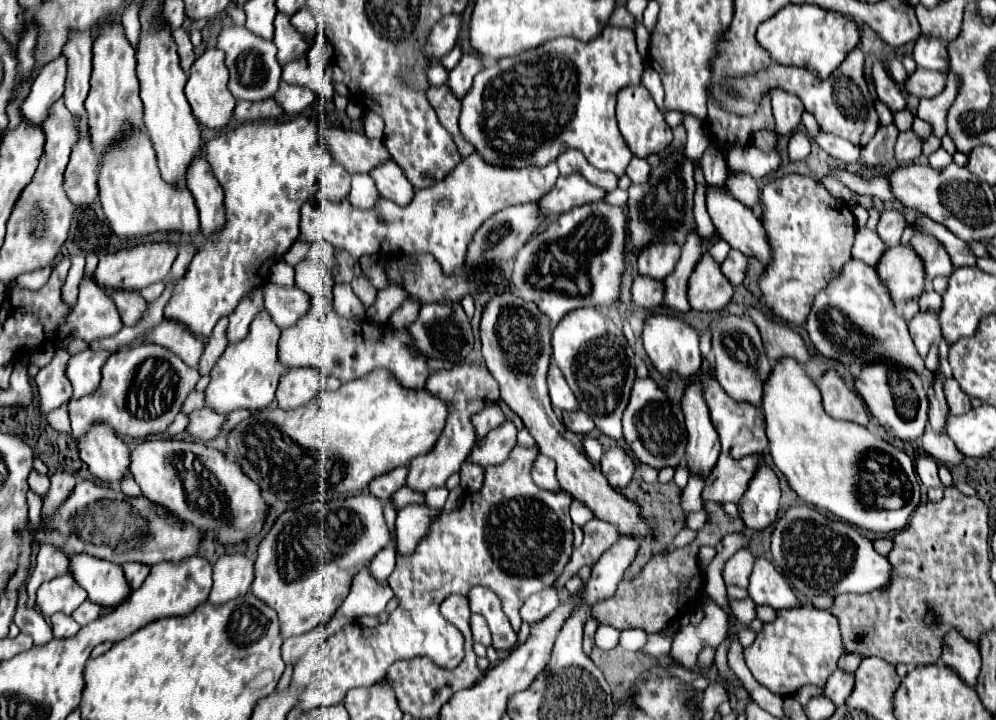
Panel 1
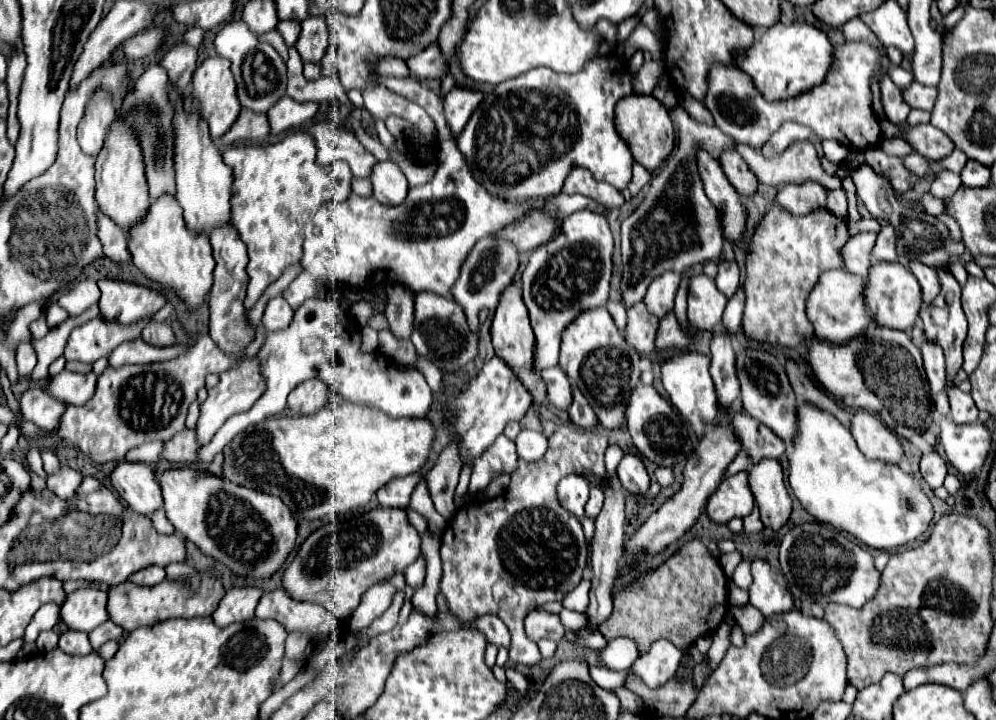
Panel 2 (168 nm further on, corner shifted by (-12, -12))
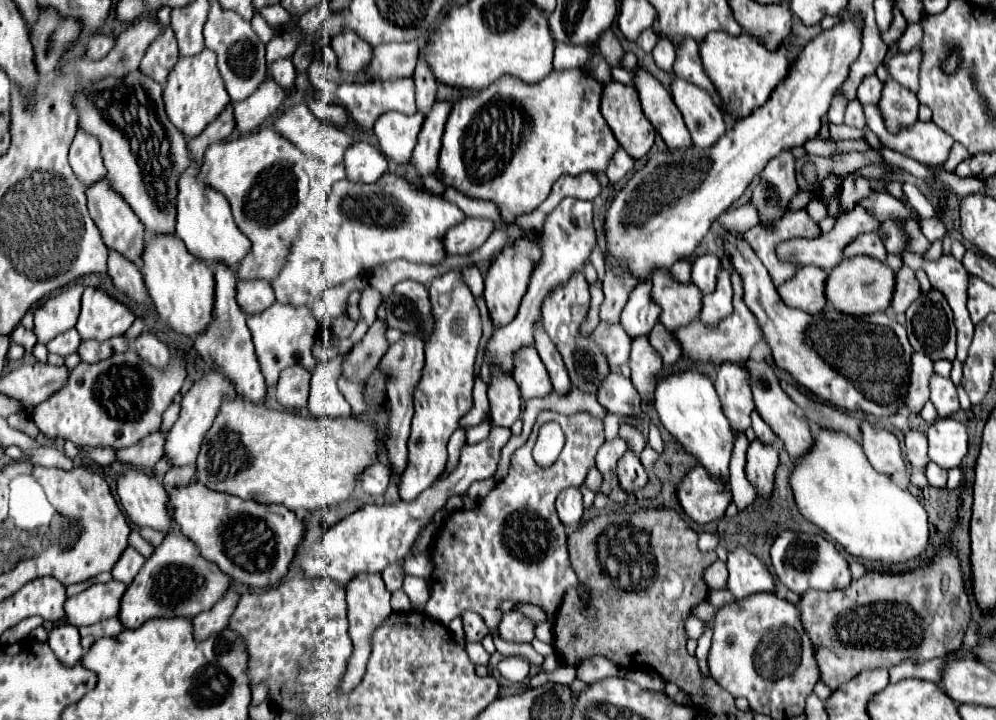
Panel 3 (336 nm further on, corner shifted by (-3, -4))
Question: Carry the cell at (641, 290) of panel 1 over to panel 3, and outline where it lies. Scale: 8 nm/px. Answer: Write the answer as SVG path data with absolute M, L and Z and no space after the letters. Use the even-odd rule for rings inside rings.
M600 321L600 325L592 333L596 337L596 343L604 349L604 355L608 357L608 363L612 369L628 363L630 349L632 349L632 337L622 329L620 323L608 325Z

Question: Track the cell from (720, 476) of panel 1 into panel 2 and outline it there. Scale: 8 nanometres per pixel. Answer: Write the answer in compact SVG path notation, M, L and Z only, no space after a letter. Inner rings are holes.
M747 473L725 477L717 491L707 499L705 513L715 523L727 523L733 517L747 517L755 505L753 493L749 489Z

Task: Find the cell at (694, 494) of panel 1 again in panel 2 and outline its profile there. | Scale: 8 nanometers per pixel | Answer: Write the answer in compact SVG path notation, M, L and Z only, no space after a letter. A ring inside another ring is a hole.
M741 451L739 453L739 457L729 465L729 471L725 473L725 475L735 475L735 473L739 473L739 471L747 471L751 467L751 461L749 461L749 453L745 453L745 451Z

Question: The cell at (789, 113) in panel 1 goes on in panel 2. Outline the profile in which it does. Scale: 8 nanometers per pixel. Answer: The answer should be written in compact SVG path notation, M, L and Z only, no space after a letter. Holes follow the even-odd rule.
M799 141L799 143L791 145L787 151L783 151L781 155L777 155L773 159L763 159L763 155L759 151L753 151L751 147L745 147L745 145L737 145L737 151L741 153L741 157L749 165L749 169L755 173L759 183L763 183L763 185L779 187L779 185L787 185L787 183L797 183L799 185L799 183L805 183L805 181L819 181L823 187L829 187L829 189L839 189L841 187L841 181L837 181L835 177L825 173L825 169L821 167L819 155L817 155L811 141Z

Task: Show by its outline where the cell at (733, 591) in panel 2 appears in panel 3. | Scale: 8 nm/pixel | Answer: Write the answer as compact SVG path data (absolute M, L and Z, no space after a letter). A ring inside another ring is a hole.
M716 561L714 565L710 565L710 569L704 575L704 581L708 581L710 589L724 589L728 585L728 569L726 563Z

